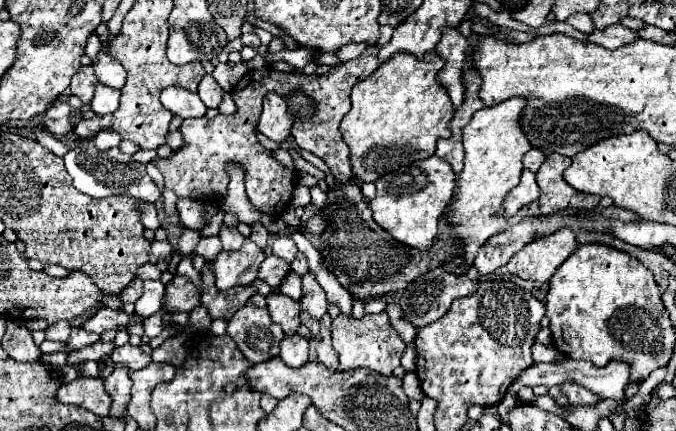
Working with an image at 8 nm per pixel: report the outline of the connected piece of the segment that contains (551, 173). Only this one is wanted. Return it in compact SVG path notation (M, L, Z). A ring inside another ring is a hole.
M552 153L546 157L542 163L542 169L536 173L536 183L540 187L540 213L550 215L554 211L572 207L572 209L594 209L600 203L598 195L584 195L578 193L574 187L570 187L564 179L562 173L570 165L570 157Z

